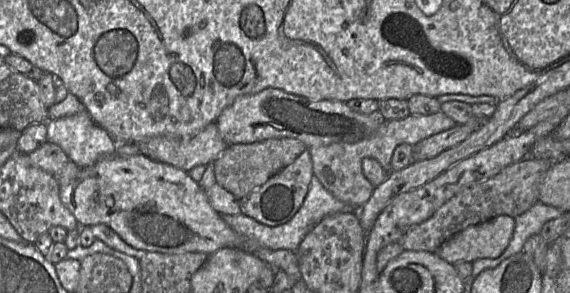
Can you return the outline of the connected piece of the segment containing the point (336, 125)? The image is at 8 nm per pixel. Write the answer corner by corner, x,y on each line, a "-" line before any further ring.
266,88
255,94
239,96
226,107
215,121
218,132
228,144
249,144
268,139
293,138
302,142
306,149
327,146
332,143
356,143
370,138
382,126
385,118
379,112
364,115
350,109
346,103
335,100
309,100
281,89

